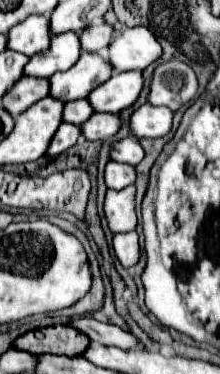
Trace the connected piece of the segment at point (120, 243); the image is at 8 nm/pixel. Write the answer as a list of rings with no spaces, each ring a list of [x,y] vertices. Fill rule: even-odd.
[[[137,231],[117,233],[113,237],[113,249],[115,249],[115,255],[119,257],[119,261],[123,263],[123,267],[127,267],[127,269],[135,267],[139,263],[139,257],[141,257]]]

